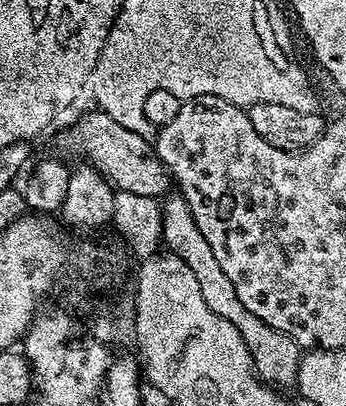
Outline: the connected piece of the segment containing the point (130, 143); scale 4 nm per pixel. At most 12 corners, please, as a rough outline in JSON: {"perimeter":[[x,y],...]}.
{"perimeter":[[108,111],[85,121],[82,158],[113,188],[149,198],[173,180],[146,134]]}

